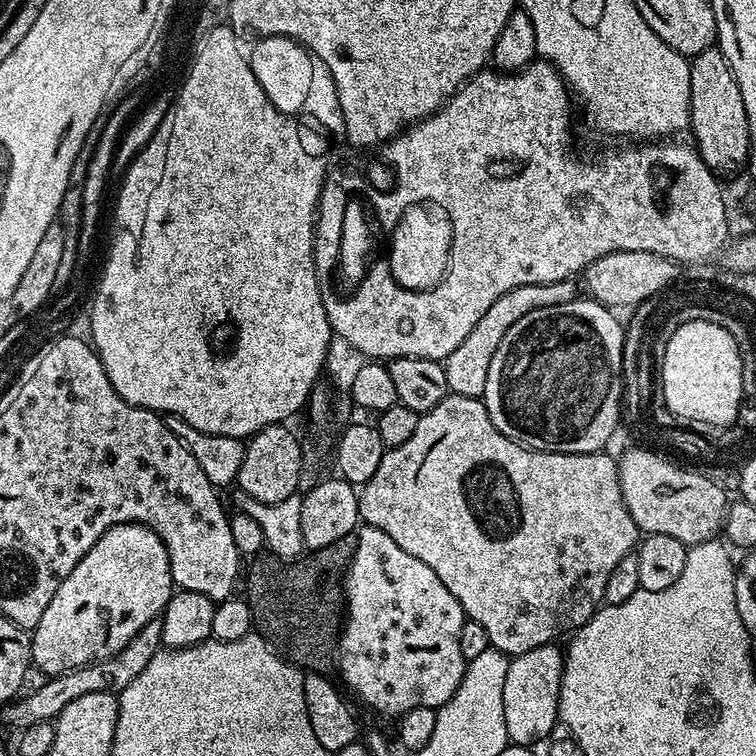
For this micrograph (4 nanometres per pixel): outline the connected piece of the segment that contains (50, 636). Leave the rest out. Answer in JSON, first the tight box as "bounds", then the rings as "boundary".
{"bounds":[31,524,173,678],"boundary":[[[119,524],[106,530],[106,534],[102,534],[102,538],[98,538],[90,550],[86,550],[78,566],[66,574],[54,598],[50,598],[50,606],[42,610],[38,626],[31,629],[32,664],[40,667],[45,677],[51,678],[118,654],[127,646],[130,638],[134,638],[134,634],[146,626],[146,622],[157,619],[163,613],[173,591],[168,547],[162,538],[158,538],[155,530],[145,524]]]}

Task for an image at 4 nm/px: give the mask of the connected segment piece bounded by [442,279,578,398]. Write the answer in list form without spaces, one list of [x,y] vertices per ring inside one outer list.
[[[575,279],[549,284],[527,284],[502,294],[502,298],[498,298],[498,302],[493,302],[490,310],[482,314],[482,319],[475,324],[474,330],[470,330],[470,334],[466,334],[466,339],[454,349],[454,354],[450,354],[442,362],[449,393],[453,396],[483,397],[486,374],[490,374],[490,362],[498,351],[498,346],[502,346],[502,338],[506,338],[506,330],[510,330],[510,326],[514,326],[514,322],[518,322],[518,318],[522,318],[530,310],[558,306],[562,302],[577,299],[577,296],[578,284]]]

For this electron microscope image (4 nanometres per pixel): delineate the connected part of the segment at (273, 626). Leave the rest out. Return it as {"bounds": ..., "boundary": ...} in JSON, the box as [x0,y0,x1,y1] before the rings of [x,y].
{"bounds":[246,538,356,673],"boundary":[[[349,538],[346,540],[339,540],[334,542],[330,546],[325,548],[318,548],[312,551],[309,551],[307,554],[300,556],[294,560],[281,560],[277,556],[271,554],[264,554],[259,557],[255,562],[257,564],[247,565],[246,568],[246,580],[248,576],[248,593],[246,593],[246,599],[250,610],[252,611],[252,622],[255,628],[255,631],[259,635],[263,636],[281,656],[290,664],[296,665],[297,668],[301,670],[307,670],[309,673],[327,673],[328,668],[328,652],[335,653],[337,651],[338,645],[340,643],[340,634],[342,631],[342,605],[345,603],[344,599],[344,573],[348,571],[350,562],[354,558],[354,550],[356,549],[355,539]]]}

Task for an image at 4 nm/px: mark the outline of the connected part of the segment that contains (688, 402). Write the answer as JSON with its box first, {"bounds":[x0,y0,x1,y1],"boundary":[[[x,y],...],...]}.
{"bounds":[660,320,744,430],"boundary":[[[706,320],[686,322],[674,331],[673,336],[669,342],[666,343],[665,358],[660,362],[660,395],[662,397],[663,407],[665,409],[668,407],[669,410],[680,419],[677,420],[680,422],[686,422],[682,420],[689,420],[692,424],[709,424],[710,427],[716,428],[715,430],[731,428],[737,423],[736,415],[740,409],[740,400],[744,397],[742,394],[742,370],[742,358],[739,357],[738,342],[734,340],[727,330],[723,329],[720,325],[714,325],[713,322]]]}

